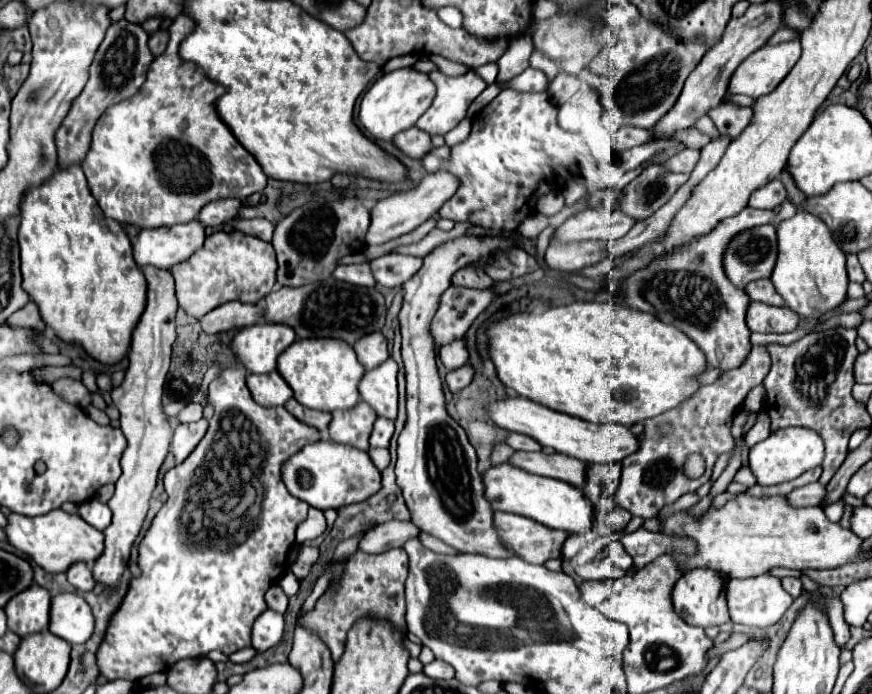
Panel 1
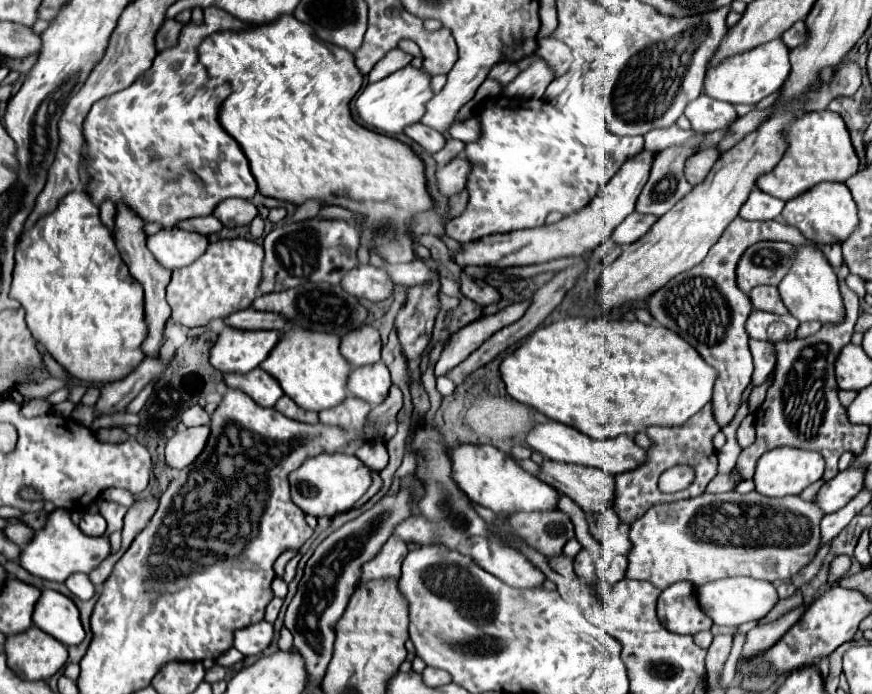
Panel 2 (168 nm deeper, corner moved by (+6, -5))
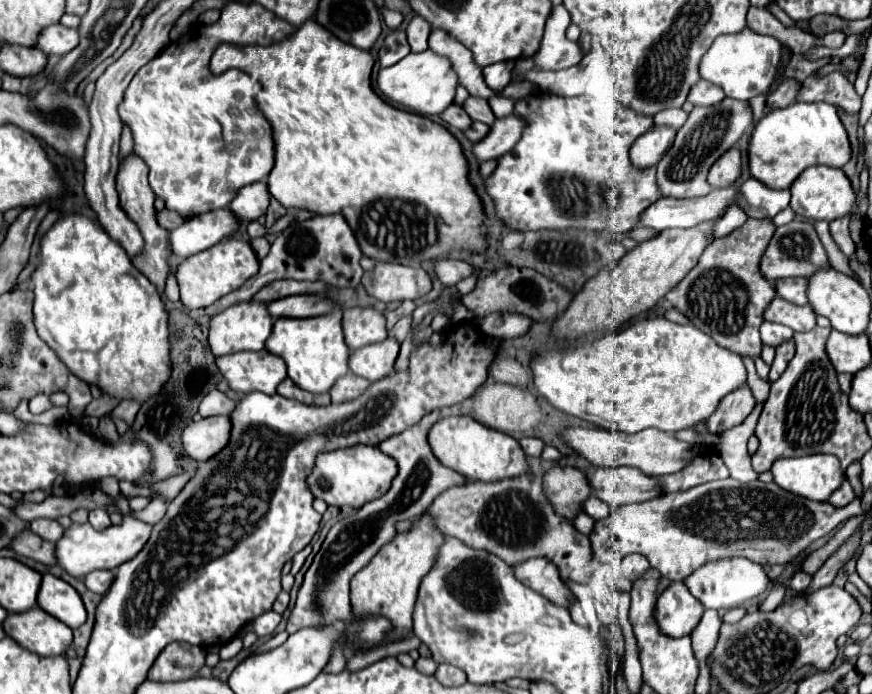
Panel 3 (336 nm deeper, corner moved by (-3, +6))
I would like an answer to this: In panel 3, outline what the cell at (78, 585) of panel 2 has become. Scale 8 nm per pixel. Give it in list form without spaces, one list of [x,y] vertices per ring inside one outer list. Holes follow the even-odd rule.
[[[93,571],[85,577],[85,587],[93,593],[105,595],[115,579],[115,571]]]

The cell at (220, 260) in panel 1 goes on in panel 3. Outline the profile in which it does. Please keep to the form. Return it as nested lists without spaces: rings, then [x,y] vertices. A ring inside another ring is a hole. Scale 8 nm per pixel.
[[[223,239],[221,243],[201,251],[193,257],[187,257],[177,271],[177,283],[181,289],[181,303],[187,309],[203,309],[213,305],[223,295],[239,289],[249,277],[259,271],[259,261],[253,247],[247,241],[239,239]]]

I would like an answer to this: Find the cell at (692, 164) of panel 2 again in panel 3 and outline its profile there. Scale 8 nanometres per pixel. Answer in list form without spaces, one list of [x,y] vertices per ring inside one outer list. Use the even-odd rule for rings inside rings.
[[[733,147],[715,161],[707,181],[711,187],[731,187],[739,177],[741,177],[741,151]]]

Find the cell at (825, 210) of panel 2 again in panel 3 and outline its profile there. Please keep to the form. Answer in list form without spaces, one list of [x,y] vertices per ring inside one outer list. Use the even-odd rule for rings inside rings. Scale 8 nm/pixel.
[[[809,167],[791,185],[791,207],[807,221],[833,221],[851,213],[855,203],[855,191],[841,169],[833,167]]]

